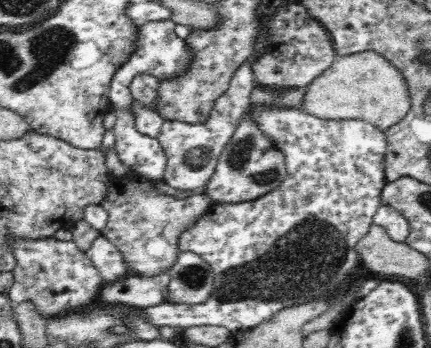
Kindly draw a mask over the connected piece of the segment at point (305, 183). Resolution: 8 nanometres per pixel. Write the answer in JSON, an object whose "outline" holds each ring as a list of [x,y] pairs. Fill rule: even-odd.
{"outline":[[[251,106],[250,119],[282,151],[287,165],[287,181],[276,190],[251,201],[216,203],[196,222],[179,234],[179,252],[190,251],[202,257],[214,273],[212,292],[200,305],[165,302],[157,276],[128,274],[116,282],[101,286],[97,300],[106,305],[122,306],[124,315],[145,320],[154,326],[183,330],[192,326],[223,326],[231,332],[251,329],[267,321],[284,308],[307,304],[338,288],[348,274],[360,266],[356,243],[373,225],[373,216],[382,206],[381,190],[387,183],[384,132],[364,120],[326,120],[300,109],[270,109]]]}

